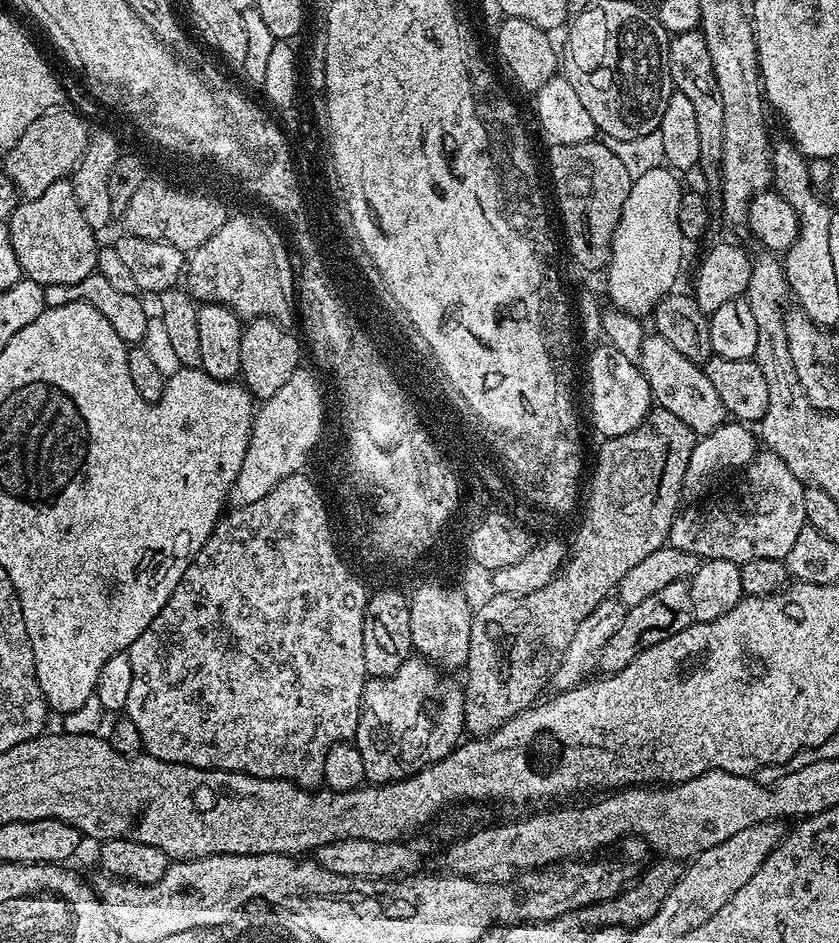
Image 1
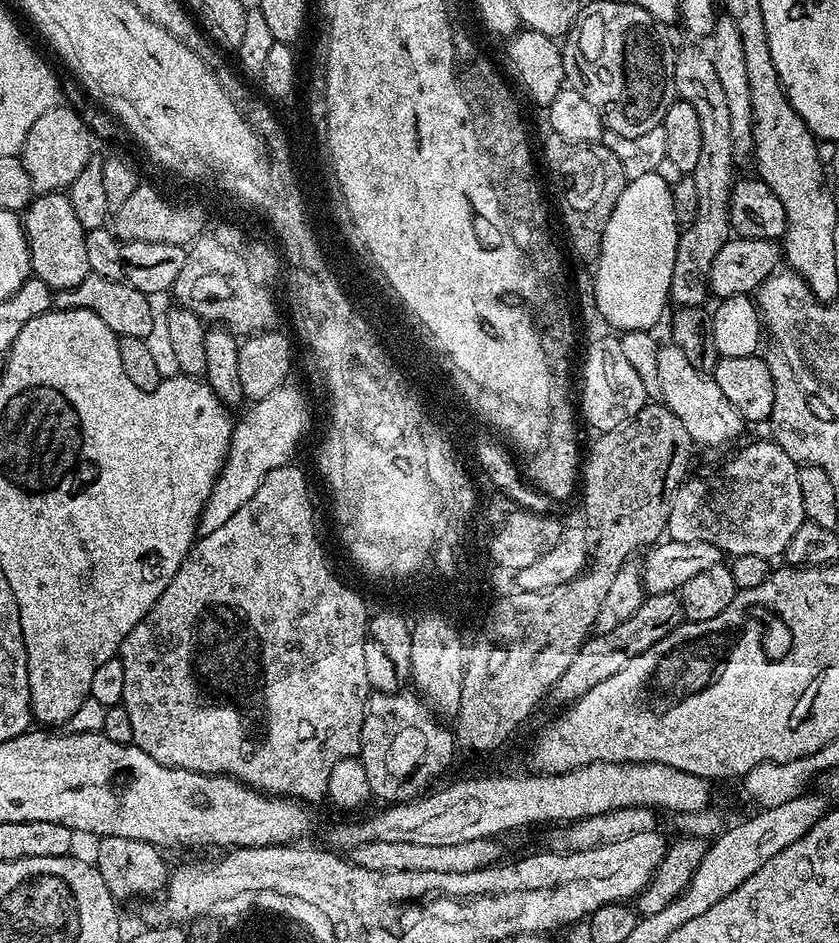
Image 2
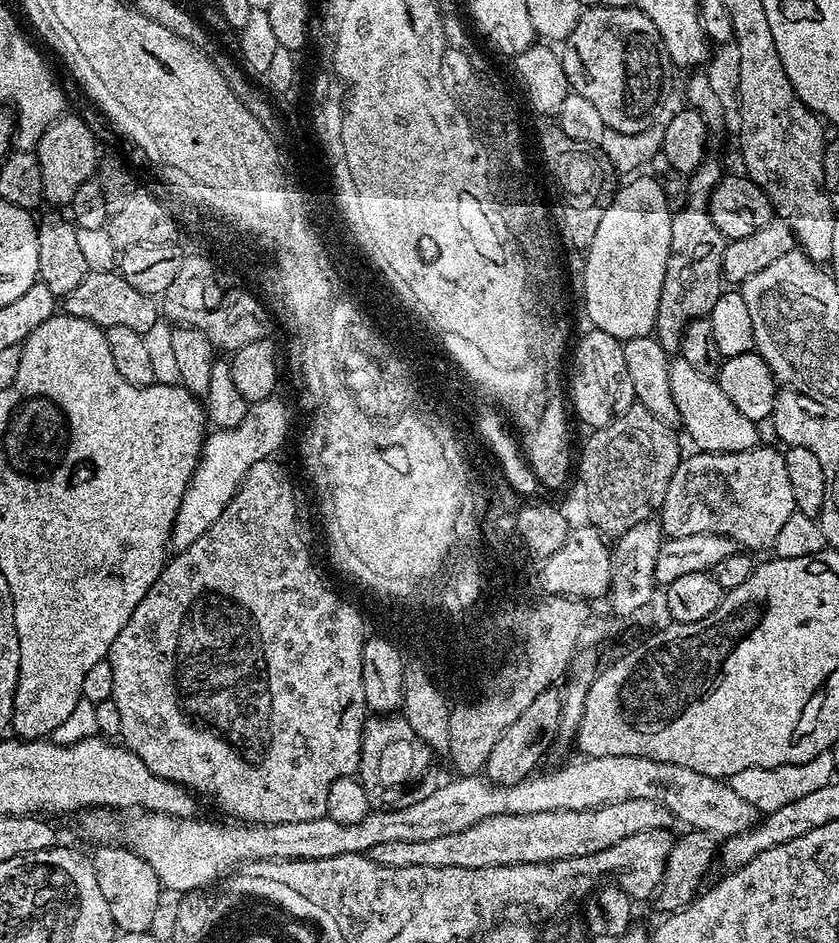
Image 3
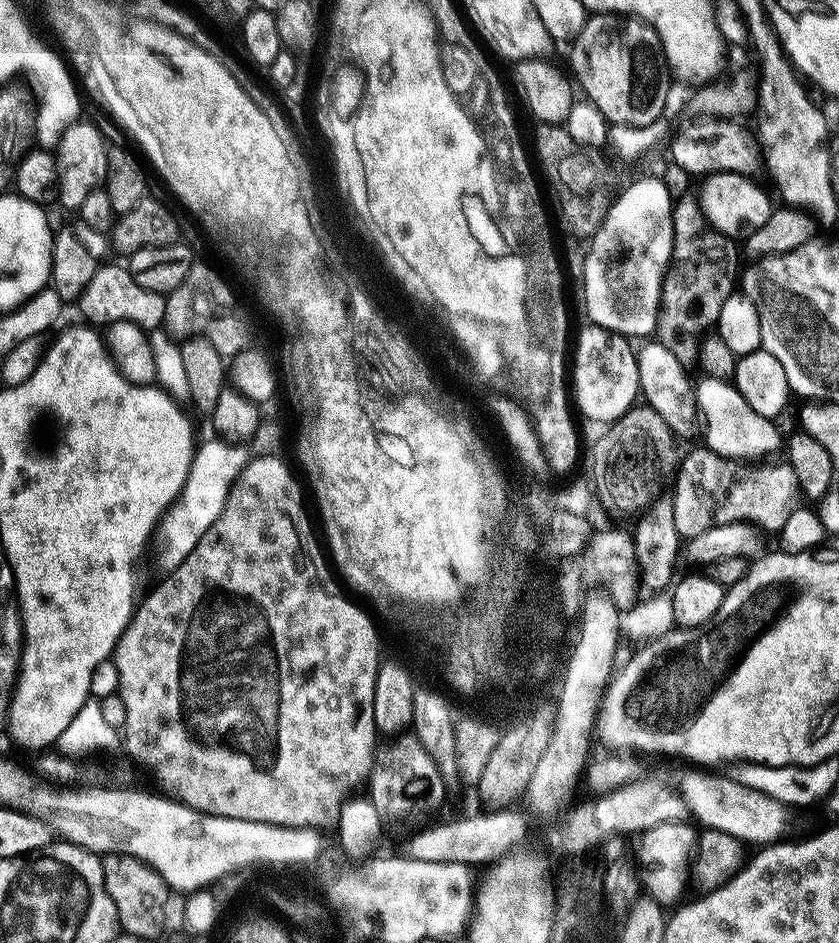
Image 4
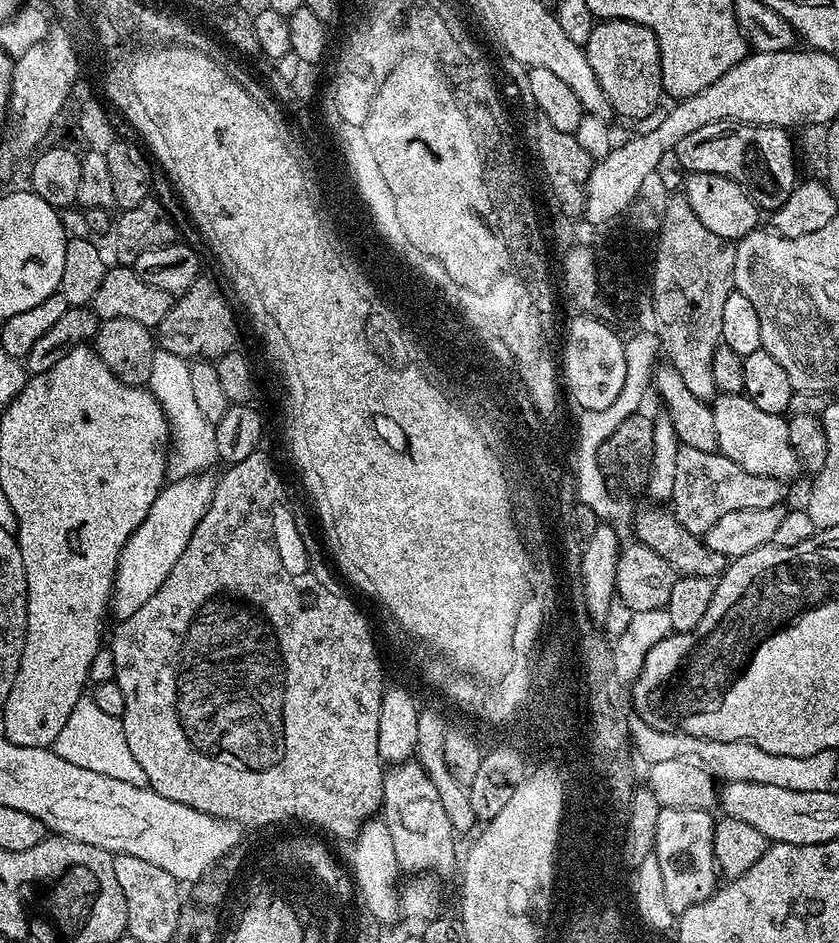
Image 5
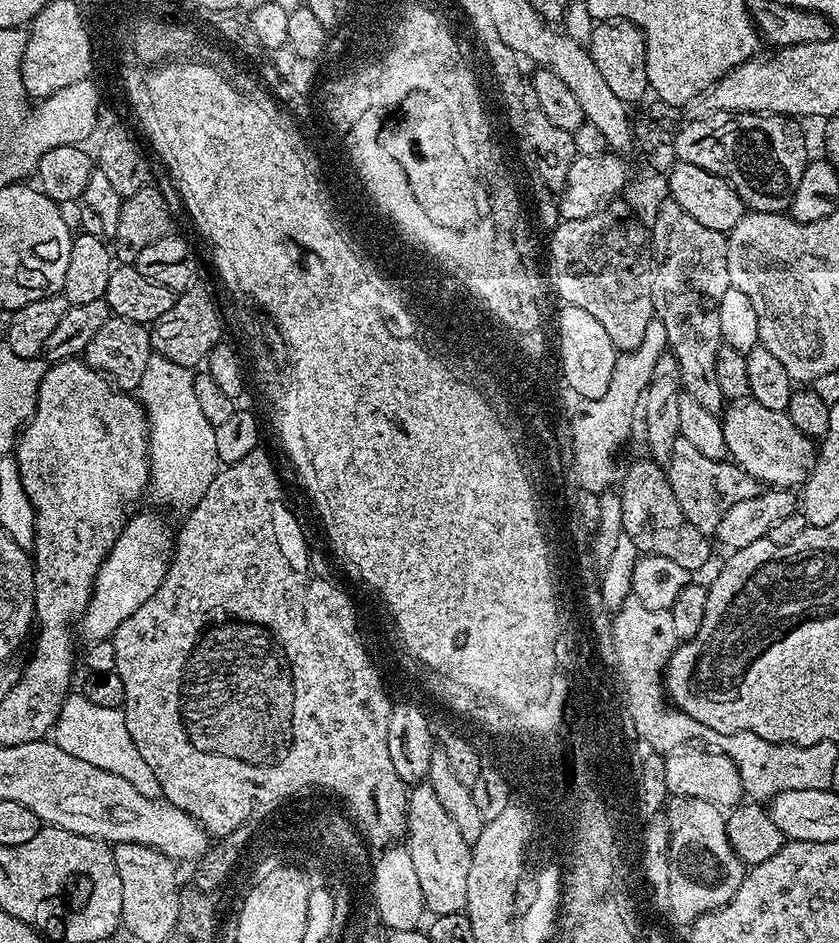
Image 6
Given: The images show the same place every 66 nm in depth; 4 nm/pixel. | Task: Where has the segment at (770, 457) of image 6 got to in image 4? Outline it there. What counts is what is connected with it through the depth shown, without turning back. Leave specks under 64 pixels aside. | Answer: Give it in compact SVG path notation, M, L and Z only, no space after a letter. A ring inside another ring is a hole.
M701 379L701 384L695 385L696 407L702 417L703 443L711 452L725 456L727 460L741 462L756 462L768 458L771 452L781 451L782 436L773 421L762 414L754 414L737 390L735 383L726 380Z

